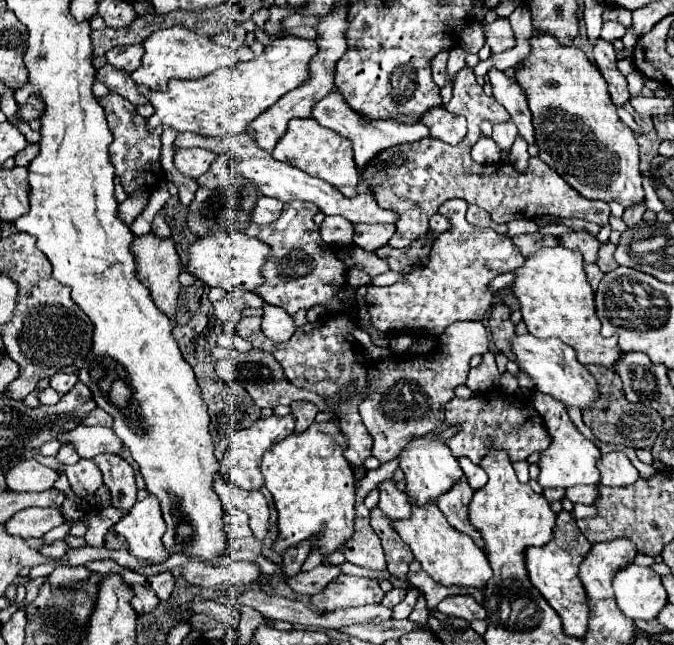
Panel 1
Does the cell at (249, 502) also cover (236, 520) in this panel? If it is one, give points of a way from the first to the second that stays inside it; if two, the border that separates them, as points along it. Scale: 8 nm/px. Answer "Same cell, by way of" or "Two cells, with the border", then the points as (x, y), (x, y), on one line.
Two cells, with the border (237, 509), (244, 511), (249, 516), (249, 525), (251, 526), (254, 536)

